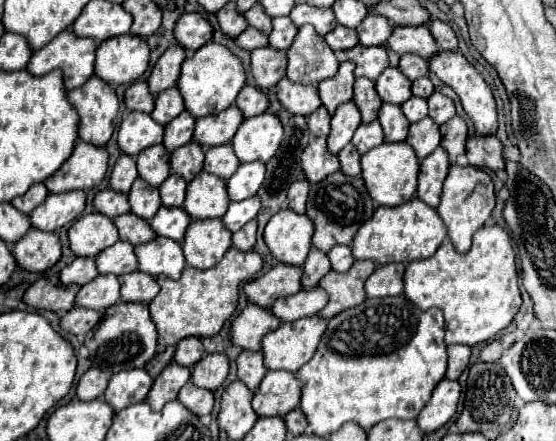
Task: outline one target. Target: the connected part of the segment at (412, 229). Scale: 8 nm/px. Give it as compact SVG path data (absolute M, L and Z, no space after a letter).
M409 200L401 206L377 206L373 216L357 230L357 236L353 238L351 250L355 260L373 260L375 264L411 264L415 260L425 260L435 254L439 244L445 238L445 224L437 218L435 210L429 208L421 200Z

